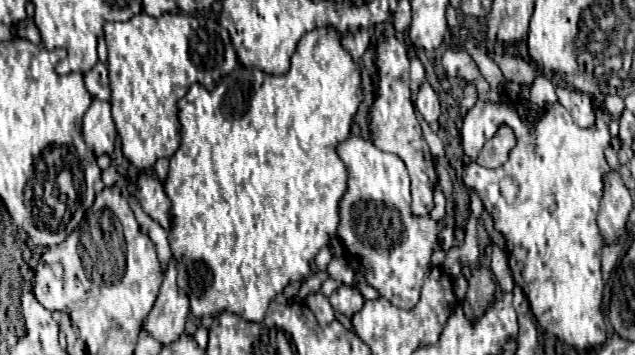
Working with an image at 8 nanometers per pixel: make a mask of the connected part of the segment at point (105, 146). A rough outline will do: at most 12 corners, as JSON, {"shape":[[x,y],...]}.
{"shape":[[92,100],[82,134],[96,156],[114,150],[110,102]]}

